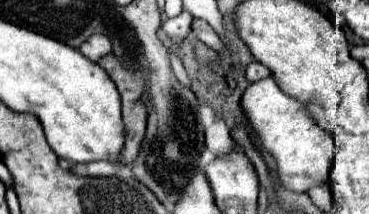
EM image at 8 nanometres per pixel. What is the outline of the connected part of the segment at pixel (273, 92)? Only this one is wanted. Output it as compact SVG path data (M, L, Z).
M274 76L250 84L242 96L242 108L258 132L262 146L276 158L280 182L288 190L306 192L312 186L328 182L328 172L336 154L334 136L314 122L304 102L282 92Z

